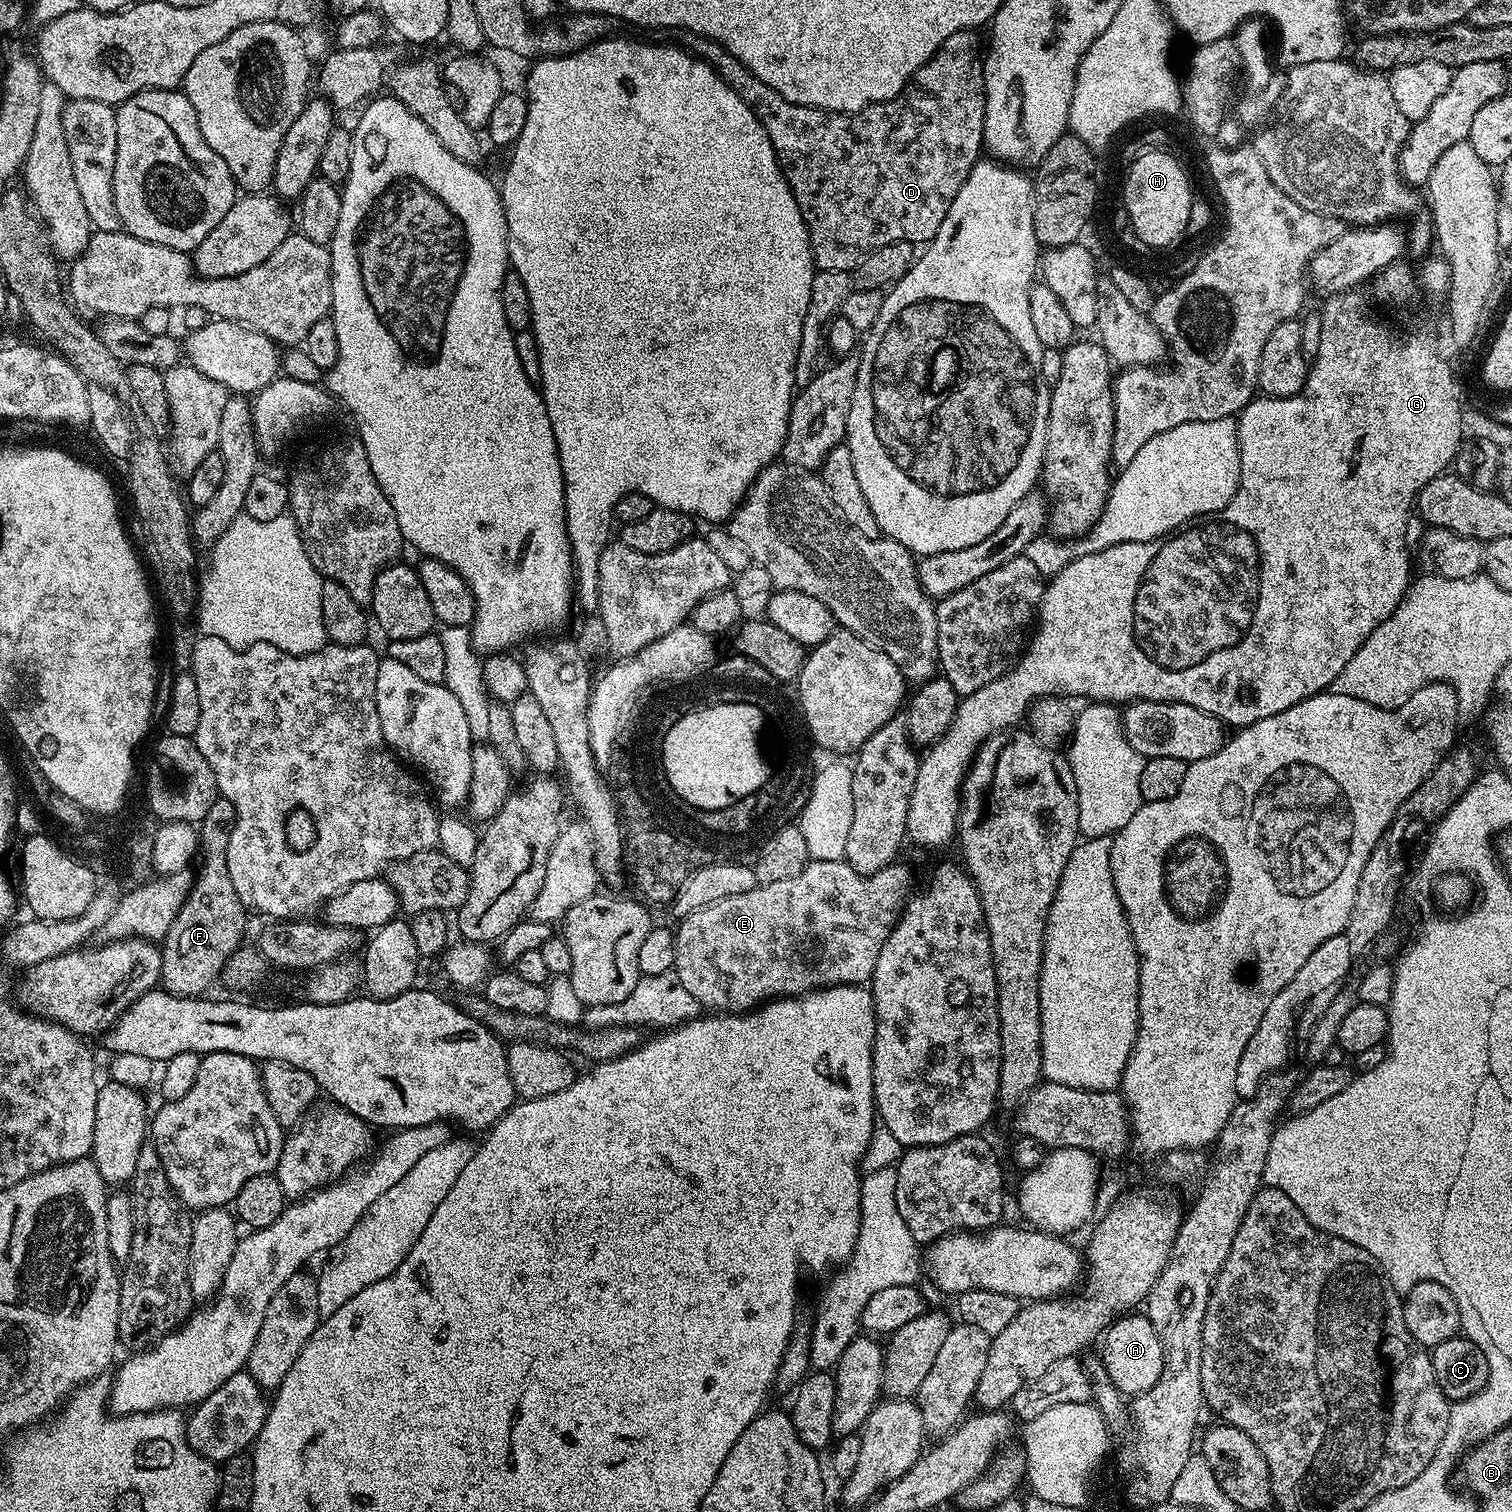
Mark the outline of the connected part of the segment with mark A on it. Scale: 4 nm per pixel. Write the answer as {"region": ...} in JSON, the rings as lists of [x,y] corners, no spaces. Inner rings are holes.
{"region":[[[1125,1314],[1113,1320],[1104,1329],[1104,1335],[1098,1344],[1099,1363],[1104,1365],[1104,1373],[1124,1398],[1135,1398],[1150,1390],[1150,1386],[1158,1382],[1164,1365],[1164,1347],[1160,1341],[1160,1333],[1154,1330],[1147,1315],[1136,1315]]]}

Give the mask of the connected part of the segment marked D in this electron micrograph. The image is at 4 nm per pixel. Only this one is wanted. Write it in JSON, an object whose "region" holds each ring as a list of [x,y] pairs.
{"region":[[[971,28],[958,30],[958,34],[950,34],[950,38],[946,38],[946,42],[942,42],[940,49],[910,77],[908,85],[893,100],[887,100],[881,104],[871,104],[857,112],[828,112],[825,108],[811,108],[810,106],[790,102],[786,98],[782,98],[782,94],[778,94],[778,90],[770,90],[770,86],[766,86],[766,82],[762,82],[762,78],[758,78],[750,70],[746,70],[746,66],[742,66],[742,62],[738,62],[738,58],[734,58],[718,42],[707,40],[705,36],[680,30],[675,33],[675,43],[691,56],[696,56],[699,60],[705,60],[720,75],[722,82],[726,82],[726,86],[733,88],[742,98],[742,102],[746,102],[746,106],[750,106],[750,110],[754,110],[758,122],[762,122],[762,126],[774,146],[776,161],[780,163],[780,172],[786,178],[786,182],[798,202],[802,218],[806,222],[806,230],[812,247],[813,264],[821,272],[834,270],[835,272],[851,273],[852,269],[865,256],[887,244],[905,240],[913,246],[927,245],[928,241],[934,238],[934,234],[938,234],[938,226],[942,226],[942,218],[946,218],[946,210],[950,210],[950,202],[954,202],[954,198],[958,198],[958,190],[962,190],[970,170],[976,165],[976,161],[981,159],[982,149],[984,148],[986,98],[984,97],[982,40],[979,40],[976,35],[977,33]]]}

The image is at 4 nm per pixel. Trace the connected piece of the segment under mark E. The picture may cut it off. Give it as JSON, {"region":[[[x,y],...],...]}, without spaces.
{"region":[[[809,859],[808,864],[802,870],[802,874],[794,874],[794,878],[782,878],[782,882],[770,882],[769,884],[757,884],[754,890],[746,890],[746,894],[737,894],[730,898],[722,898],[722,902],[710,902],[710,906],[702,906],[702,910],[694,910],[694,914],[683,917],[679,921],[680,925],[675,925],[674,931],[676,933],[676,941],[674,942],[674,971],[678,982],[682,982],[682,986],[686,986],[686,990],[696,1001],[701,1004],[705,1009],[708,1010],[719,1010],[724,1014],[744,1014],[749,1010],[773,999],[783,998],[785,996],[803,996],[804,993],[813,990],[819,990],[821,988],[836,988],[840,984],[858,984],[861,986],[867,985],[872,979],[874,974],[874,966],[878,966],[878,954],[882,954],[882,946],[886,942],[886,938],[892,933],[892,927],[896,925],[897,920],[900,919],[900,913],[909,899],[910,893],[913,891],[912,888],[912,872],[907,868],[903,862],[897,862],[891,864],[888,868],[878,870],[878,874],[873,876],[863,876],[858,874],[858,870],[854,870],[847,862],[843,860],[831,860],[830,862],[822,862],[821,860]]]}

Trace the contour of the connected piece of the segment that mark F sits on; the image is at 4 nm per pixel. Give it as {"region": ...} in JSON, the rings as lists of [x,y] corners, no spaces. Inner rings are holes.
{"region":[[[218,798],[198,825],[200,869],[195,869],[188,900],[165,934],[160,953],[160,984],[163,991],[173,992],[175,996],[203,997],[207,993],[204,991],[221,979],[228,959],[241,947],[246,909],[238,898],[238,890],[234,890],[234,882],[230,882],[230,870],[226,866],[226,846],[230,842],[227,829],[234,821],[236,811],[231,799]]]}

